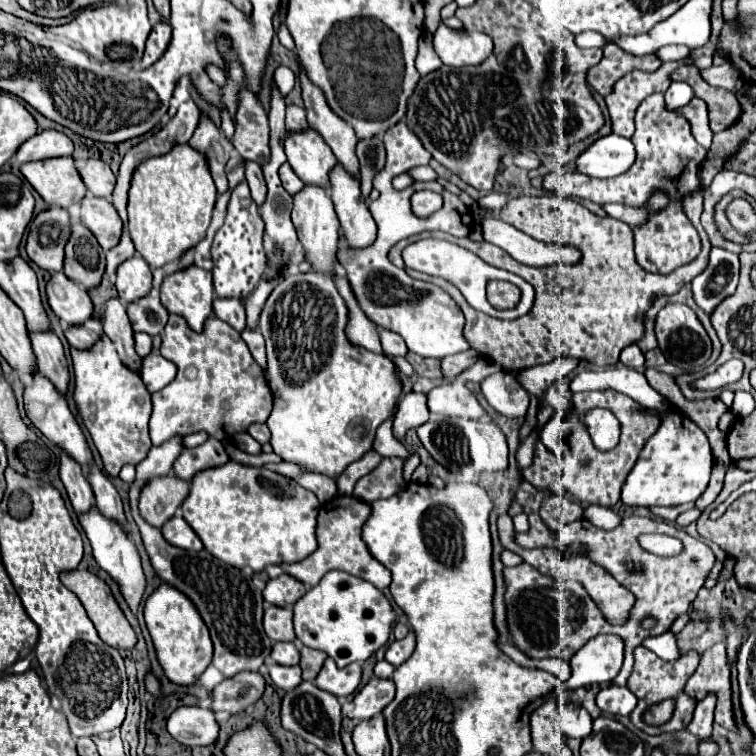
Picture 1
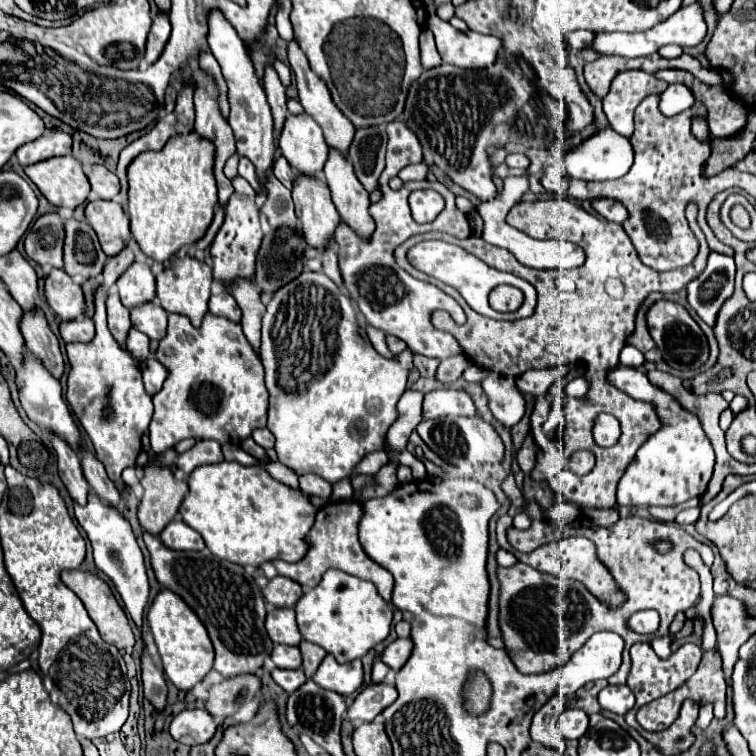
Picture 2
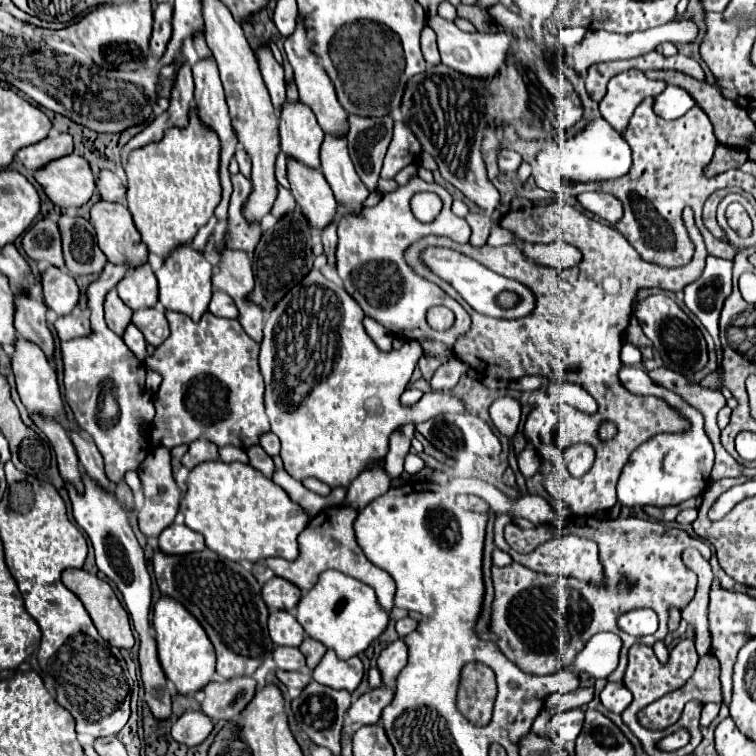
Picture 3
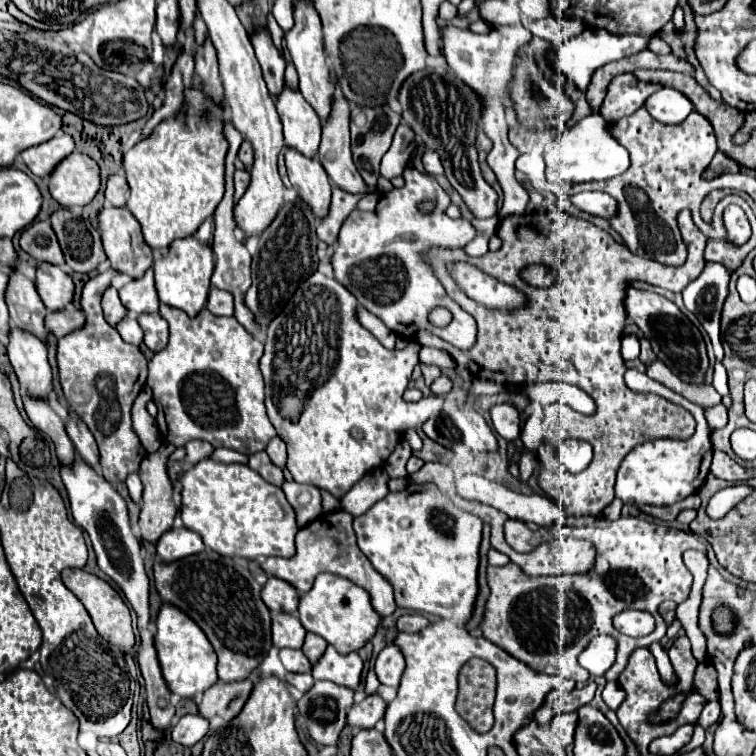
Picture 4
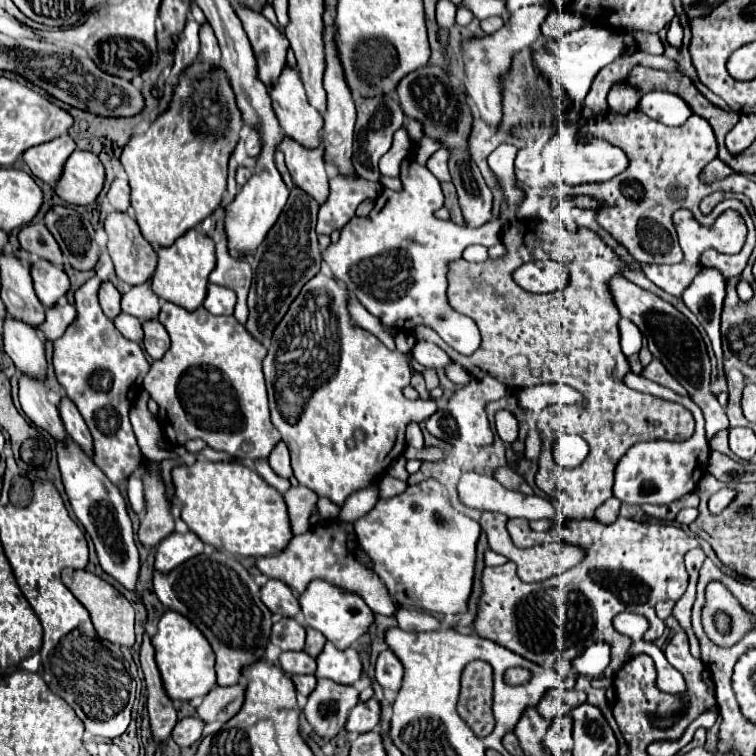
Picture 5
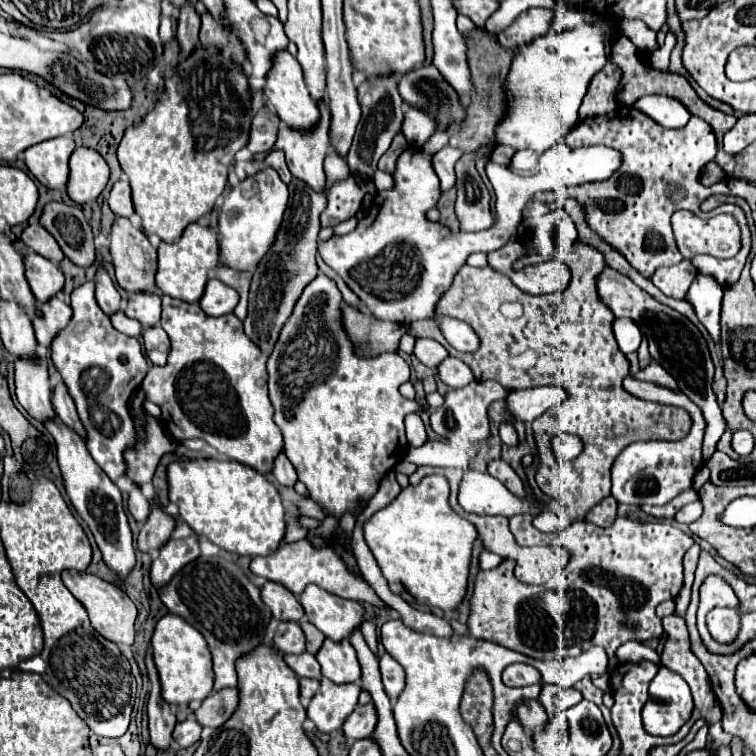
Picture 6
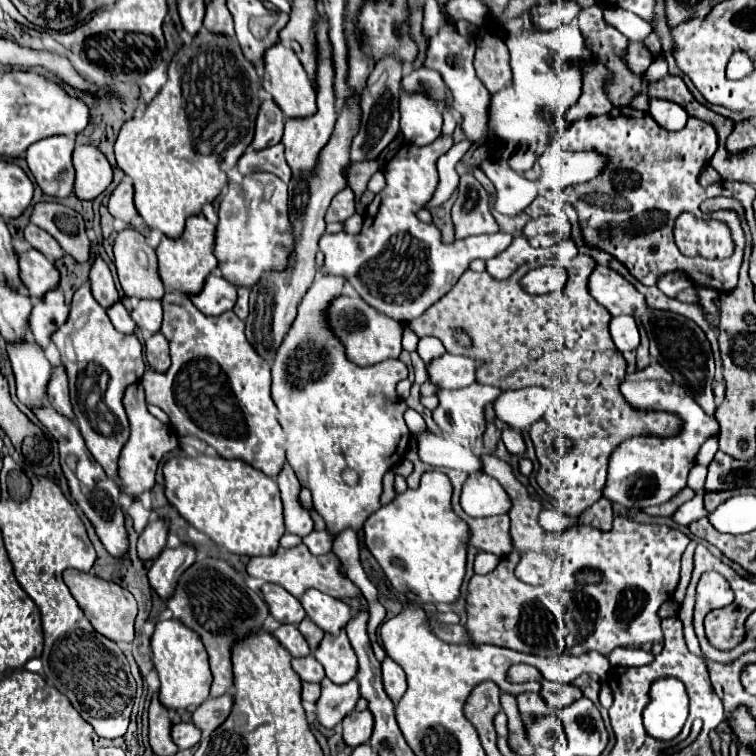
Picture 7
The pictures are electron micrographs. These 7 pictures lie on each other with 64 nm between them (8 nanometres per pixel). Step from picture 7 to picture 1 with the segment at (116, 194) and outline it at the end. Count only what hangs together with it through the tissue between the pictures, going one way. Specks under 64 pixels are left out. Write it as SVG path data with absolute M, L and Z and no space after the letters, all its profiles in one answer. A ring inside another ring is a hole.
M88 158L84 162L78 162L78 172L90 194L100 198L110 198L116 186L116 176L112 174L110 166L104 160Z

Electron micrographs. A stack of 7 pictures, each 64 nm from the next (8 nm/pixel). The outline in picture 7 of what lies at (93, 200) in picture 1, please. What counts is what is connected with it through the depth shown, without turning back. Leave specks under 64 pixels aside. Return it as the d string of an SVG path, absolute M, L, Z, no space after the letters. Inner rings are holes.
M126 226L114 238L114 264L118 280L126 296L156 298L164 296L164 286L158 278L158 260L146 238Z

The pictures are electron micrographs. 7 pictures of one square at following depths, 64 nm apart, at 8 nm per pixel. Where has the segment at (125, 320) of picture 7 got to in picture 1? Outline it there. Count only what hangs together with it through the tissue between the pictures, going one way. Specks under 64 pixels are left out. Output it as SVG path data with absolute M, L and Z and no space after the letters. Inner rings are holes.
M138 332L138 334L134 334L134 338L136 338L136 352L138 352L138 356L146 358L152 352L152 336L148 336L144 332Z

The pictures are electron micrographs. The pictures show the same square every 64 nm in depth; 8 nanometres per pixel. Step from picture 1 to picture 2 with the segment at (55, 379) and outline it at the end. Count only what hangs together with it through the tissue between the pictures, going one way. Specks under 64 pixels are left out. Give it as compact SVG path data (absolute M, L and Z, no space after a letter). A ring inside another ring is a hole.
M42 310L26 312L20 322L22 336L26 340L26 348L44 364L44 368L60 380L64 374L64 358L60 352L58 338L48 328L48 322L42 314Z

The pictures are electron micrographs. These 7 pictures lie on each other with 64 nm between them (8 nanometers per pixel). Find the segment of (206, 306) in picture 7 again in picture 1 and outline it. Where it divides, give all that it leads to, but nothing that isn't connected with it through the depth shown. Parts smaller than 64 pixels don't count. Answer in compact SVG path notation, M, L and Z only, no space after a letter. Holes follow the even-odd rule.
M214 300L214 314L224 320L226 324L230 324L232 328L236 328L238 332L242 332L246 328L246 316L244 316L244 304L240 300Z

